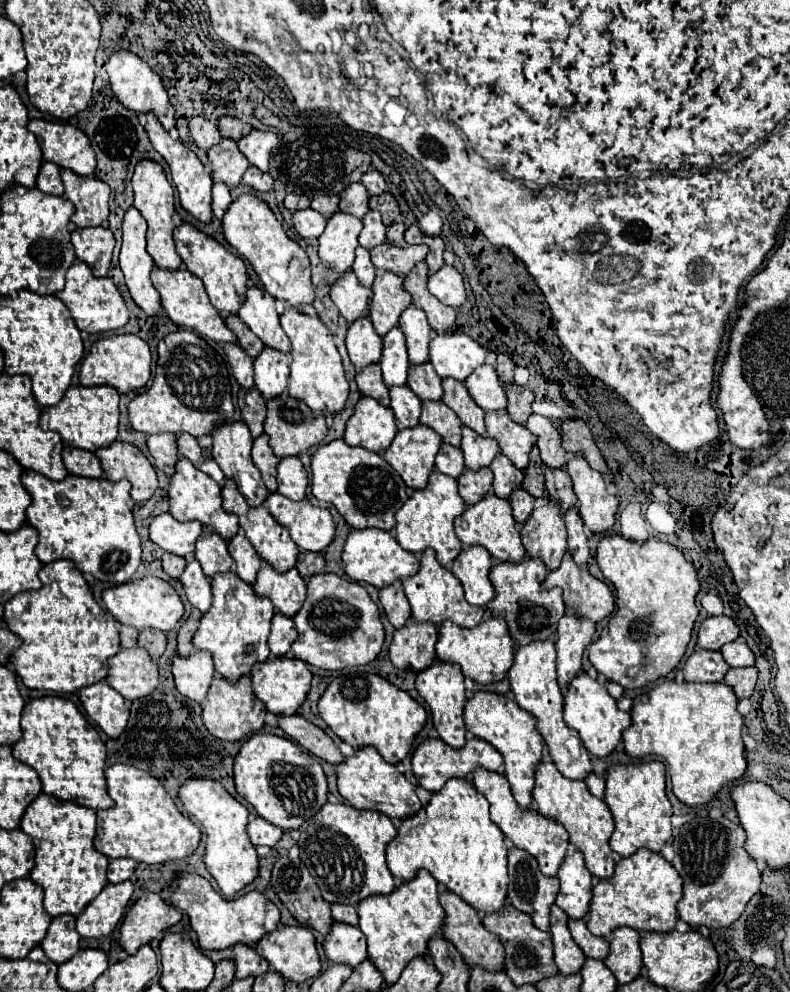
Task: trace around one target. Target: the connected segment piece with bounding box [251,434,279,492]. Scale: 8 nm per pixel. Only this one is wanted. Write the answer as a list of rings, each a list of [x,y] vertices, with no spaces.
[[[265,434],[259,436],[253,442],[251,456],[253,456],[255,466],[261,470],[265,486],[269,488],[269,492],[275,492],[277,490],[277,464],[279,464],[279,458],[275,458],[275,454],[273,454],[273,450],[271,450]]]

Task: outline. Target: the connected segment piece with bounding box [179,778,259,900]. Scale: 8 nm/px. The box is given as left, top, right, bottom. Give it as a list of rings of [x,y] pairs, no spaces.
[[[193,778],[185,782],[179,790],[179,800],[187,814],[201,826],[203,834],[207,836],[207,852],[205,852],[205,866],[209,874],[215,878],[219,890],[225,898],[233,900],[237,894],[251,884],[259,874],[259,858],[255,846],[247,836],[247,808],[237,802],[217,780],[201,780]]]

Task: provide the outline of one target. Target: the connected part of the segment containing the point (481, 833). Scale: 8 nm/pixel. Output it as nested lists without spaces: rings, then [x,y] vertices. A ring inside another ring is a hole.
[[[451,778],[443,790],[431,796],[427,806],[423,806],[413,818],[401,822],[397,838],[387,848],[387,866],[391,874],[403,882],[413,880],[419,870],[427,870],[433,874],[433,878],[437,878],[437,882],[441,882],[449,892],[461,896],[477,912],[491,914],[507,906],[507,850],[509,848],[505,846],[503,834],[499,834],[499,828],[489,818],[489,802],[481,798],[475,786],[471,786],[467,780]]]

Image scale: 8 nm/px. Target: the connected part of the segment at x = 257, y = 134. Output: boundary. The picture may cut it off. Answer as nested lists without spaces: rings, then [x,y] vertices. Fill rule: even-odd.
[[[251,130],[251,134],[247,134],[245,138],[239,140],[239,150],[249,160],[251,166],[259,168],[261,172],[267,172],[271,150],[277,144],[279,144],[279,138],[277,138],[275,132]]]

